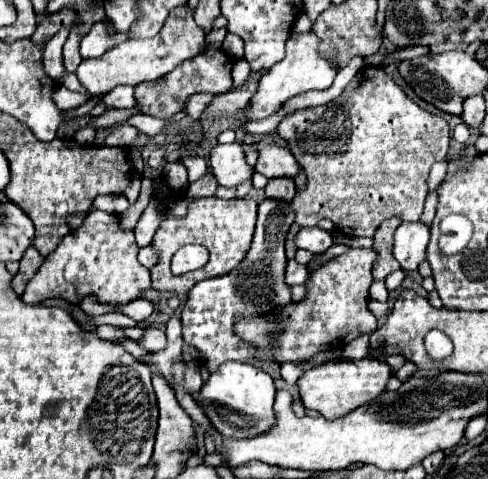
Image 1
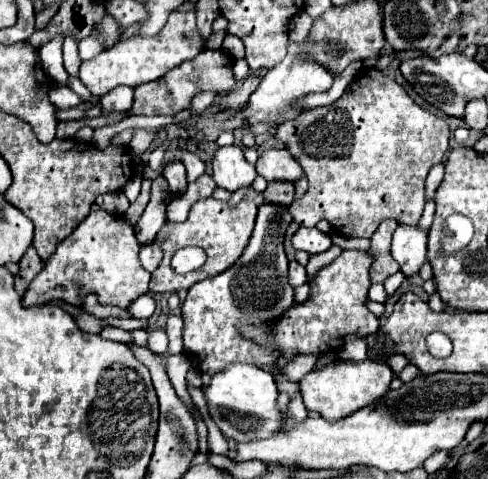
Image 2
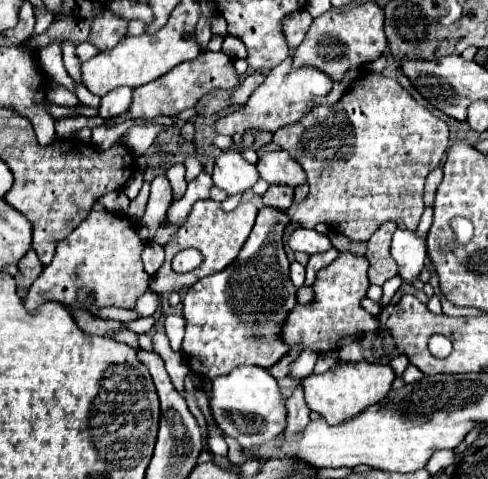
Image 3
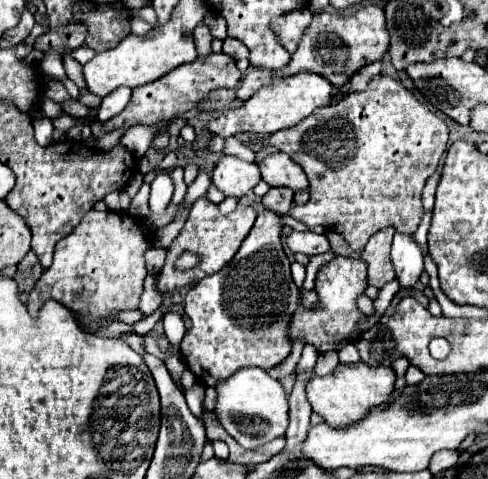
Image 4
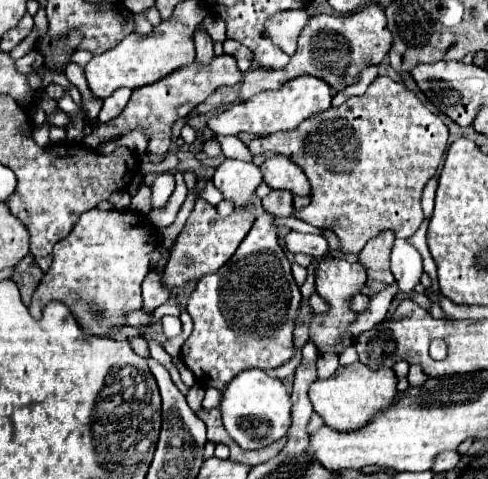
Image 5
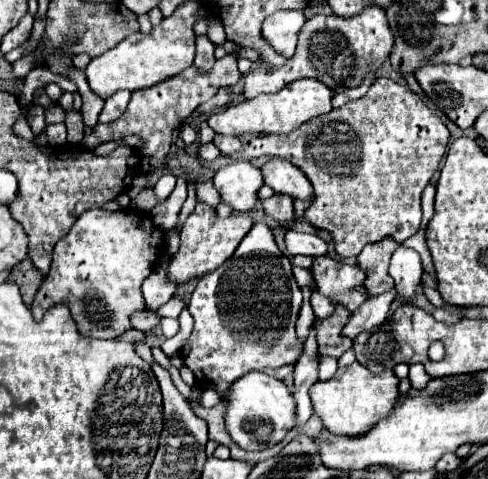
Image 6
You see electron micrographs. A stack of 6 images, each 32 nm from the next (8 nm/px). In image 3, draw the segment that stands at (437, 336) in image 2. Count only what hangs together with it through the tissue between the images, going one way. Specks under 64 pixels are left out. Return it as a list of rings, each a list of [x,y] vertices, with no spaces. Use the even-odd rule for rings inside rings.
[[[440,334],[430,338],[428,348],[430,348],[430,352],[432,352],[436,358],[446,358],[446,356],[452,352],[452,344],[450,344],[450,340],[444,338],[444,336],[440,336]]]

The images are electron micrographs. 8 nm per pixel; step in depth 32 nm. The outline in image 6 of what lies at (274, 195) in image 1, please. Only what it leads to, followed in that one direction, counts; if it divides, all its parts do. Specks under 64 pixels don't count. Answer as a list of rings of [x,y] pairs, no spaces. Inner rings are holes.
[[[276,194],[268,200],[264,200],[262,208],[264,208],[266,216],[270,216],[278,222],[276,228],[280,228],[280,230],[286,230],[288,224],[294,220],[294,208],[292,208],[292,198],[290,196]]]

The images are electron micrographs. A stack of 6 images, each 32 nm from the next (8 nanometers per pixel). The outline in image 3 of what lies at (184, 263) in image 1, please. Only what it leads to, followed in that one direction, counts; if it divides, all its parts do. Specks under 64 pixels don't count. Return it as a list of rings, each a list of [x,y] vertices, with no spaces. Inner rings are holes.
[[[193,248],[182,250],[175,256],[175,271],[178,273],[192,271],[200,266],[200,262],[202,255],[198,250]]]

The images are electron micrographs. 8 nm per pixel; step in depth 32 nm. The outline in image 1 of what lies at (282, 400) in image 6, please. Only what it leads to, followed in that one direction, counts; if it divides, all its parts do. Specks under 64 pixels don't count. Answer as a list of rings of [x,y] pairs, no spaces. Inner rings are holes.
[[[226,362],[210,374],[208,382],[200,390],[200,398],[204,402],[204,412],[210,418],[210,422],[218,428],[218,432],[226,438],[252,438],[258,434],[268,432],[272,424],[276,424],[274,418],[274,398],[276,388],[274,380],[268,372],[246,364],[246,362]]]

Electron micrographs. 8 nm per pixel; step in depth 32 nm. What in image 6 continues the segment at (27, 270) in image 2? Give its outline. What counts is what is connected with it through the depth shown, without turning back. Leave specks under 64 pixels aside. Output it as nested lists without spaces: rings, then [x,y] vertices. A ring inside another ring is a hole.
[[[24,258],[20,264],[16,264],[6,278],[6,282],[18,284],[22,300],[26,306],[32,306],[32,300],[34,300],[40,284],[42,284],[42,280],[44,280],[44,276],[34,268],[34,264],[28,258]]]

